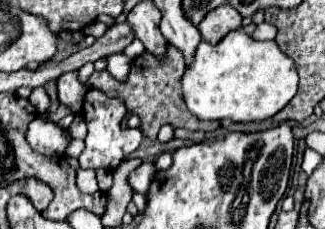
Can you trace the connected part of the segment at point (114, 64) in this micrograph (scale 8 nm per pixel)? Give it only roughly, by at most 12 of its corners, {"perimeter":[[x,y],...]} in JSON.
{"perimeter":[[122,53],[108,57],[108,71],[118,79],[128,75],[130,59]]}

